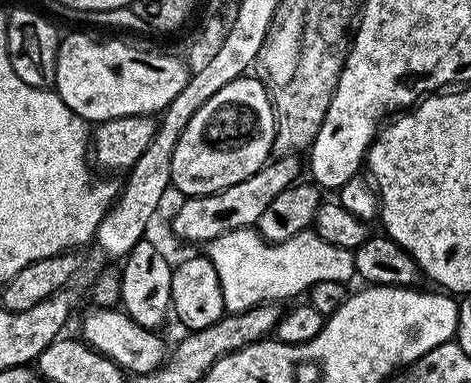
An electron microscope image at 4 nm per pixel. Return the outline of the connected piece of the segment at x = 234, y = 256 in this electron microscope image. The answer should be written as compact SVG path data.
M244 227L231 233L223 233L217 239L207 244L207 257L211 265L215 265L215 273L219 273L219 285L223 289L223 301L226 312L246 311L257 307L261 303L271 303L289 299L292 295L308 292L319 281L335 281L336 283L348 284L349 278L357 275L353 251L348 247L336 247L331 241L323 241L316 231L310 229L301 231L295 237L278 243L268 243L256 230Z

